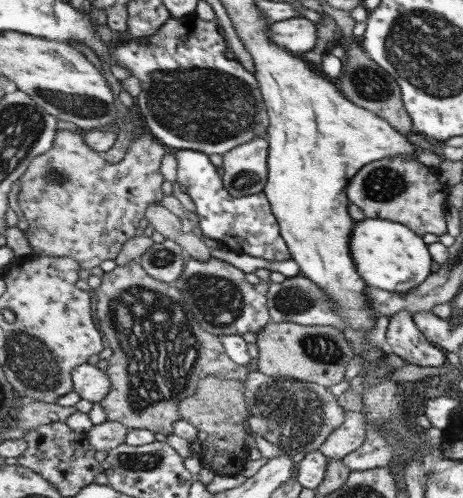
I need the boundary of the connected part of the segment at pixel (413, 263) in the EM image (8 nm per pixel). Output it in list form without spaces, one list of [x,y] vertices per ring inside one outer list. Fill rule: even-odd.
[[[373,219],[357,221],[353,236],[349,235],[348,247],[353,265],[361,272],[361,280],[367,287],[404,293],[411,287],[422,283],[430,274],[430,254],[420,236],[411,232],[405,225],[390,220]]]

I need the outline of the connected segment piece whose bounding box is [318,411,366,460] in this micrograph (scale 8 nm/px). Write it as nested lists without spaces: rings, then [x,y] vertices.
[[[345,411],[344,422],[328,435],[318,451],[329,459],[339,460],[357,450],[366,435],[365,422],[365,417],[361,413]]]

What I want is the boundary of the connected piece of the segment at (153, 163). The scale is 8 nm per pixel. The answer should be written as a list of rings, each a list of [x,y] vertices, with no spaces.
[[[144,124],[137,140],[129,146],[125,158],[117,164],[111,164],[102,153],[86,143],[83,131],[59,130],[53,146],[37,155],[19,180],[17,203],[28,223],[24,231],[25,246],[32,246],[37,255],[74,258],[83,269],[101,266],[105,260],[115,260],[124,244],[137,236],[137,228],[141,220],[146,218],[148,208],[160,204],[165,196],[161,188],[165,182],[161,174],[161,162],[169,151],[170,148],[155,139]]]

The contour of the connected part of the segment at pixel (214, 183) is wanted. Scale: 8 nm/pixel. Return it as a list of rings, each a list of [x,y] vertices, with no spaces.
[[[193,149],[176,150],[178,160],[178,180],[182,189],[195,202],[197,221],[203,235],[218,240],[237,254],[257,256],[267,261],[284,261],[291,259],[285,240],[281,238],[279,222],[269,210],[269,199],[264,192],[247,196],[233,196],[224,187],[221,170],[209,160],[208,154]]]

